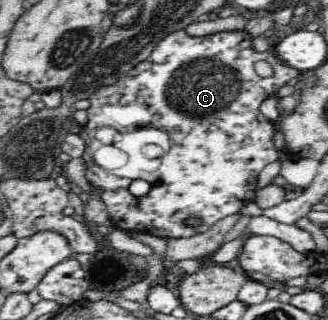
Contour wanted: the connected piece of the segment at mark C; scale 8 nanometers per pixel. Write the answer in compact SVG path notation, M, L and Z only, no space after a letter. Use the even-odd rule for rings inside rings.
M186 29L177 30L176 32L167 34L160 42L157 42L146 60L135 64L127 73L118 77L114 84L108 86L102 85L98 90L95 90L91 95L87 96L90 106L87 108L87 121L79 133L80 138L88 138L88 133L92 132L92 129L96 128L96 126L110 126L110 128L123 132L126 130L134 130L138 128L138 126L152 125L165 130L168 133L168 138L171 139L171 150L168 150L168 153L164 154L163 164L156 172L145 174L144 179L150 183L151 187L148 193L142 196L135 196L128 189L130 188L130 183L133 181L132 179L113 175L110 171L96 165L95 162L86 162L86 178L93 188L99 190L101 201L106 205L110 219L112 219L114 226L118 229L139 231L152 234L152 236L160 236L160 238L164 239L194 236L195 234L200 234L208 230L217 220L240 211L242 206L252 200L254 194L256 194L258 174L260 174L264 166L275 161L279 156L279 152L276 152L272 145L272 135L274 134L273 121L262 114L260 104L262 104L264 100L274 97L280 88L284 88L284 86L286 86L292 78L296 78L300 72L295 68L286 66L276 57L276 54L270 51L256 51L256 49L254 49L254 42L252 41L254 38L255 37L245 29L222 31L216 34L208 34L208 36L190 36ZM258 60L267 60L271 64L274 70L273 77L262 78L256 75L254 72L254 63L258 62ZM190 218L197 218L197 223L190 225L190 223L188 223Z

